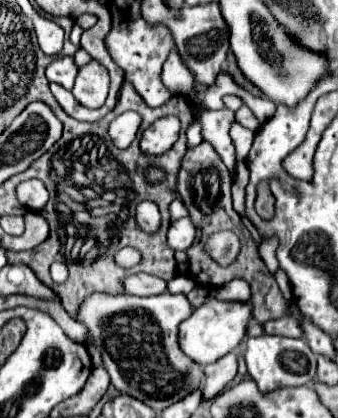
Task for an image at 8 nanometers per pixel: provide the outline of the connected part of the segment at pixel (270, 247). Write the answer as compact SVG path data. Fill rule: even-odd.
M267 238L261 242L261 248L259 248L259 254L263 258L263 262L267 264L269 272L275 274L279 270L279 262L277 262L277 256L275 256L275 250L277 250L277 238Z

